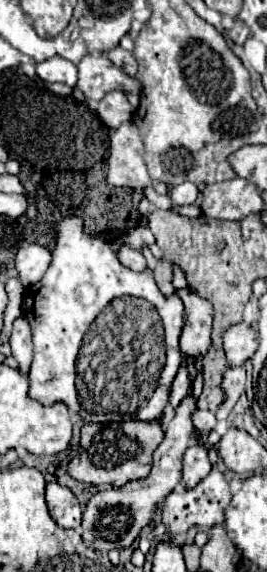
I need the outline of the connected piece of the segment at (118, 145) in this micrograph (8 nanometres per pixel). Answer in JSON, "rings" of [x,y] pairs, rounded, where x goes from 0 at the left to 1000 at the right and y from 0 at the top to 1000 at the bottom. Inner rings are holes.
{"rings":[[[468,212],[423,236],[408,257],[401,320],[431,327],[532,330],[539,341],[596,365],[652,367],[637,344],[581,337],[569,315],[536,285],[536,247],[498,212]]]}

